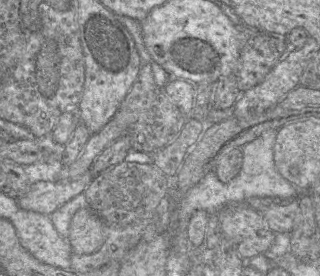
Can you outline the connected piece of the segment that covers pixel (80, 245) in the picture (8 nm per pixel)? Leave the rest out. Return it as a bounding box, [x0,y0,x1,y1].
[67,207,106,254]

